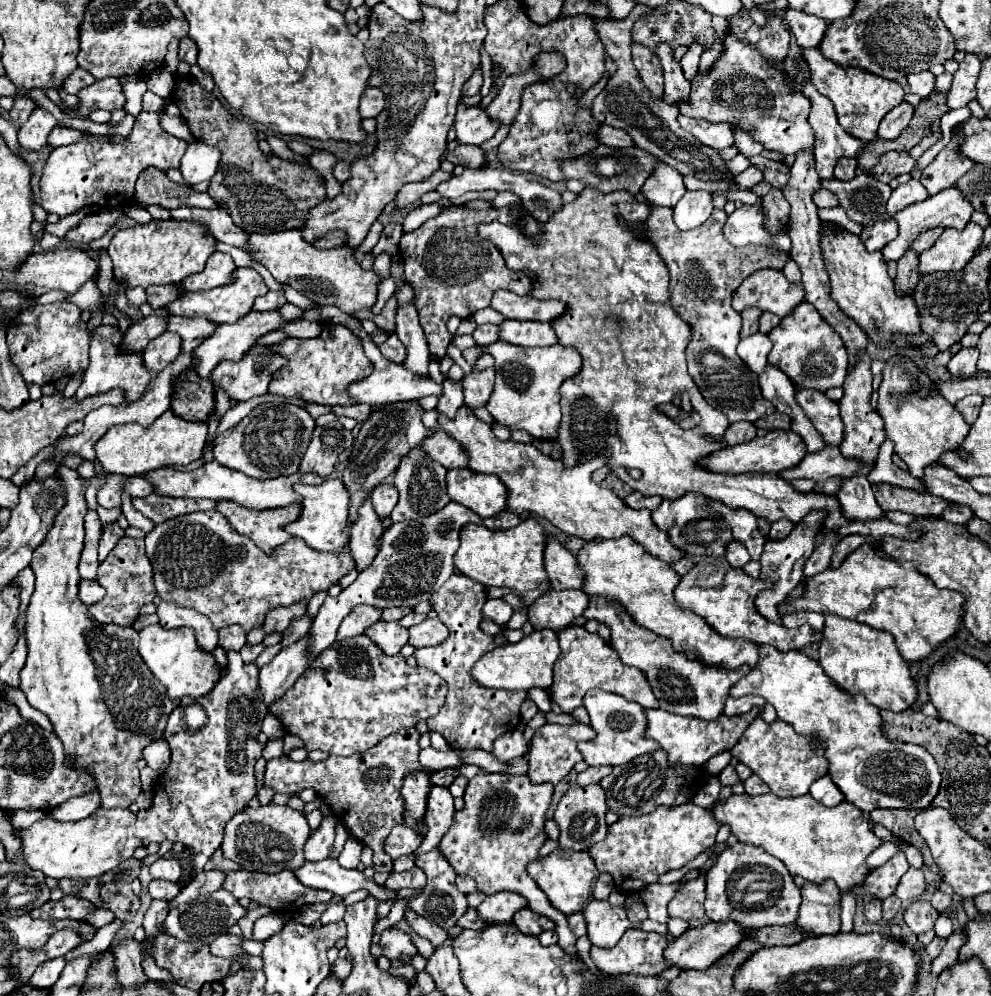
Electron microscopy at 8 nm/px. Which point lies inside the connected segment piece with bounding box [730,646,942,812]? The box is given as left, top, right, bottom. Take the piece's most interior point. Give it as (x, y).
(873, 772)

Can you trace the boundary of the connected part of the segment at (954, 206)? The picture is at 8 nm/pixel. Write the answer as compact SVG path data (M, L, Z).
M950 186L934 196L928 196L926 200L918 202L918 204L912 204L908 208L904 208L902 212L898 212L894 218L900 226L900 234L896 240L892 240L892 244L886 244L882 248L882 254L884 254L884 260L898 260L906 250L908 246L916 240L916 236L924 230L930 230L930 228L936 228L936 226L942 226L942 228L956 228L956 230L964 230L964 226L968 224L970 216L972 216L972 206L970 202L960 194L958 188Z

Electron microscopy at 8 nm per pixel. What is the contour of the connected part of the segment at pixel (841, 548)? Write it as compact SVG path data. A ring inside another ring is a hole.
M846 536L846 538L842 538L838 544L836 544L836 548L834 548L834 556L832 556L832 562L830 562L831 568L838 568L842 562L844 562L844 558L850 554L850 552L854 552L858 546L862 546L866 542L866 538L864 536Z

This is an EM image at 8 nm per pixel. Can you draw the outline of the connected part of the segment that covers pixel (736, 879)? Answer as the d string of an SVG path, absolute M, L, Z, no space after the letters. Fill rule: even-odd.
M734 844L728 846L716 860L716 864L706 874L706 916L724 916L710 920L734 920L744 924L746 928L762 928L770 924L792 924L796 922L796 912L800 908L802 896L800 888L794 884L790 872L776 860L768 856L764 848L752 844ZM780 880L780 888L770 888L766 892L752 892L752 882L776 884Z

